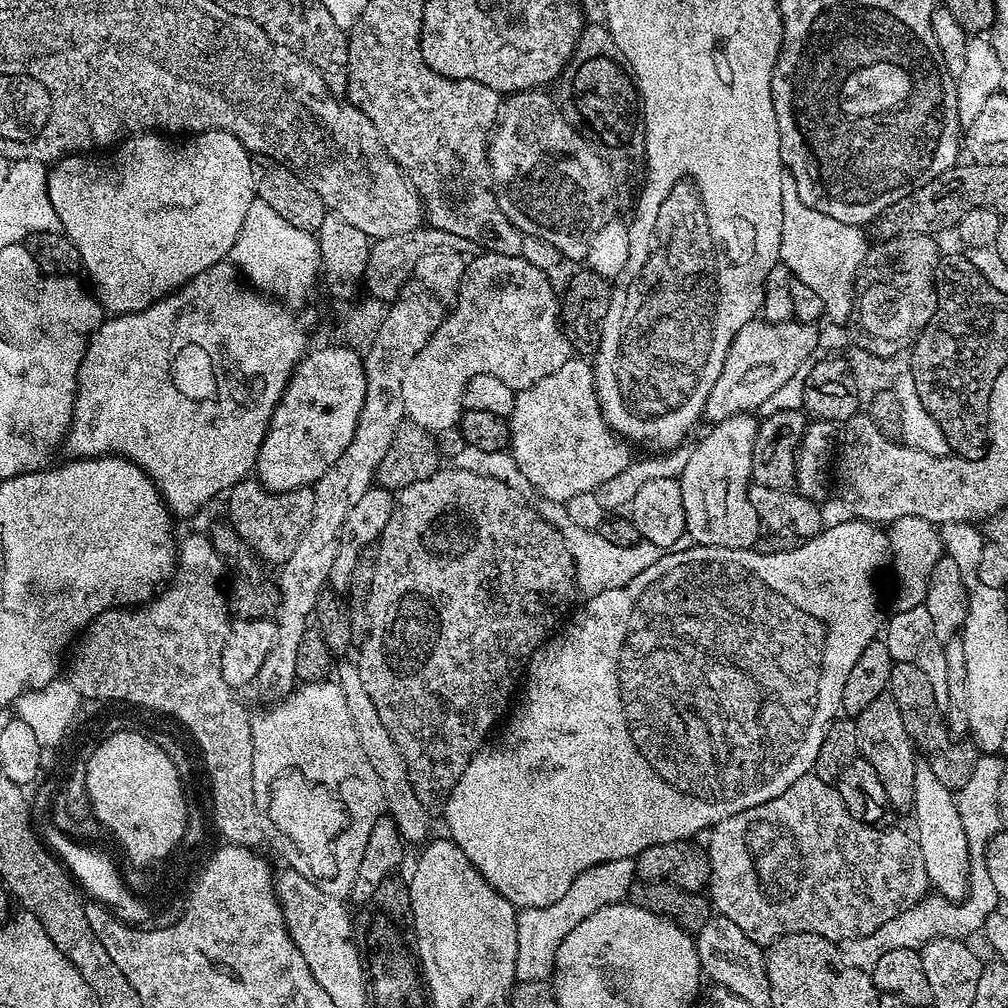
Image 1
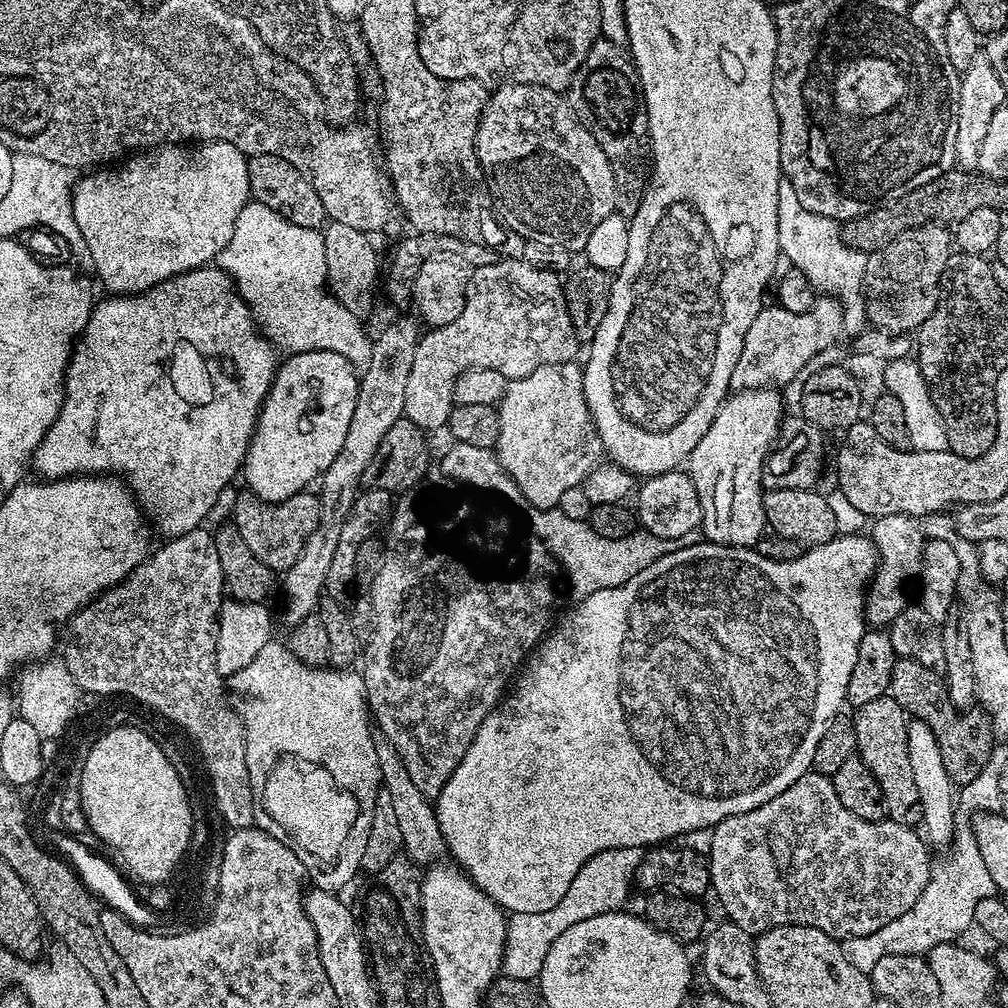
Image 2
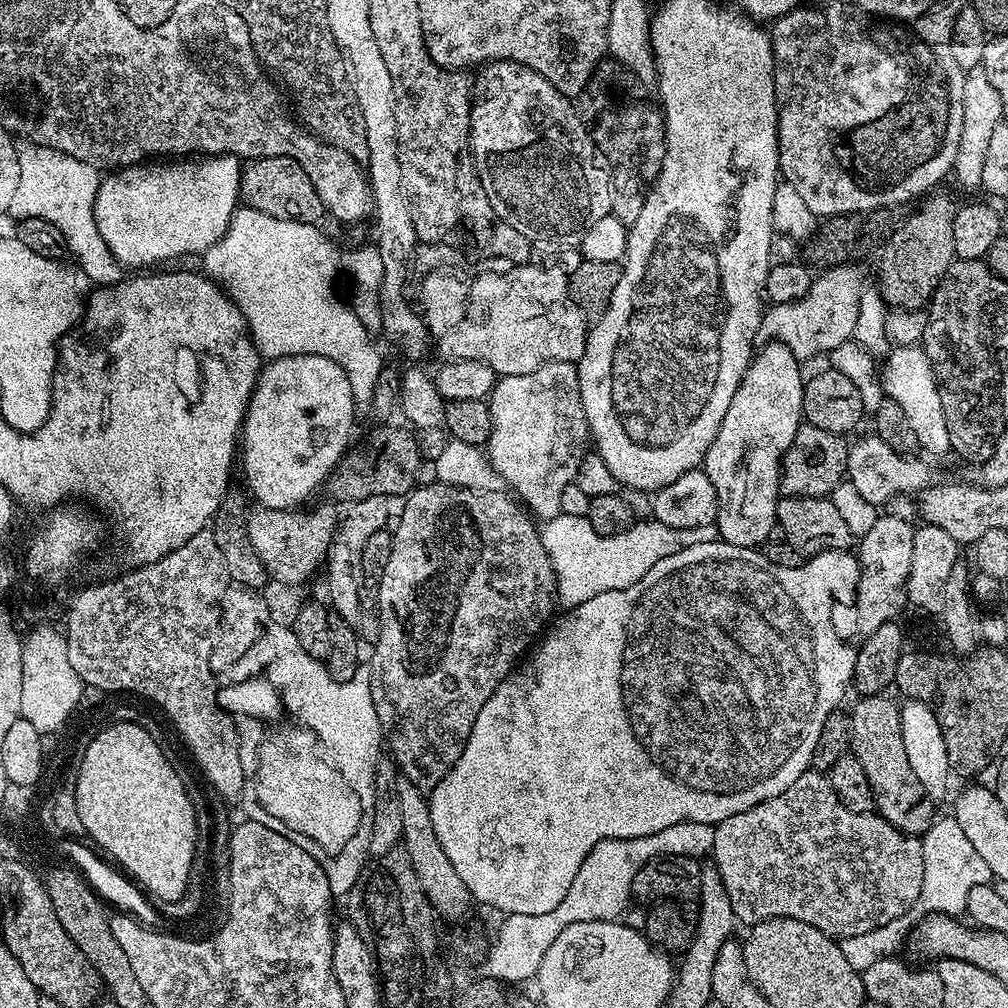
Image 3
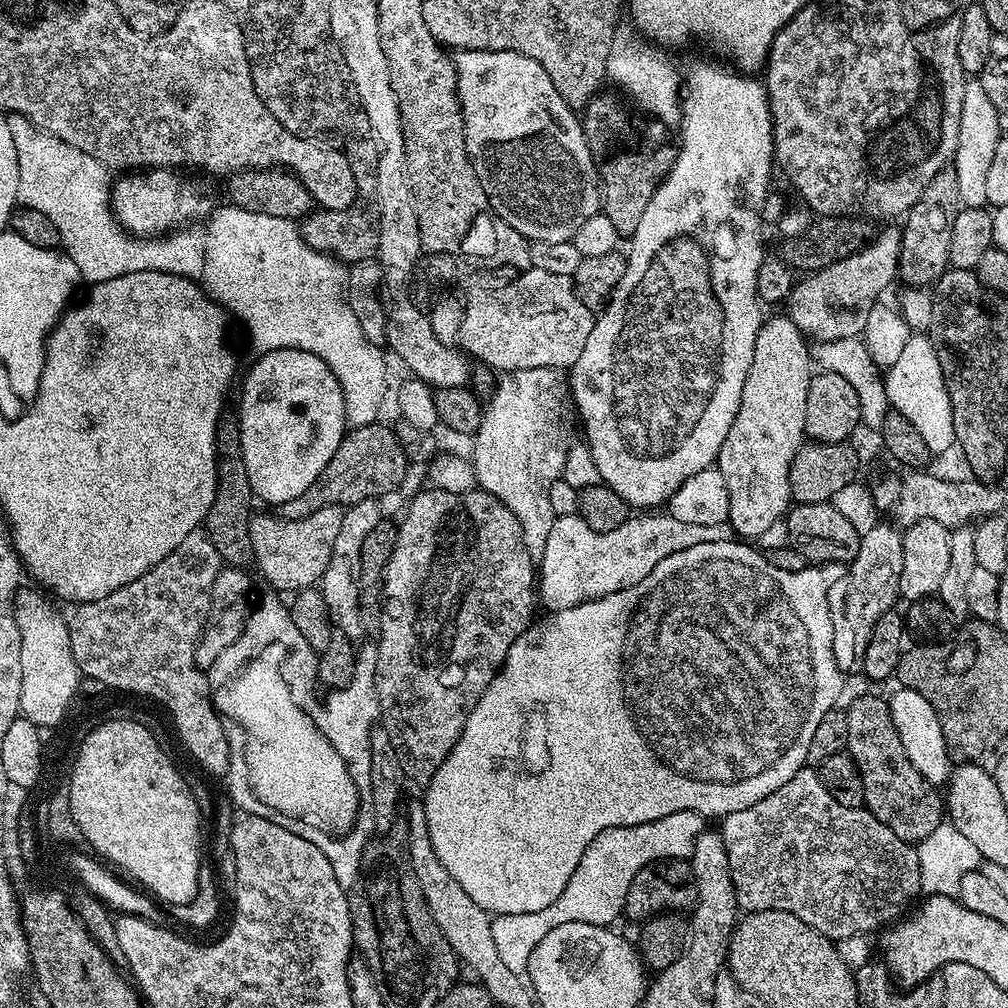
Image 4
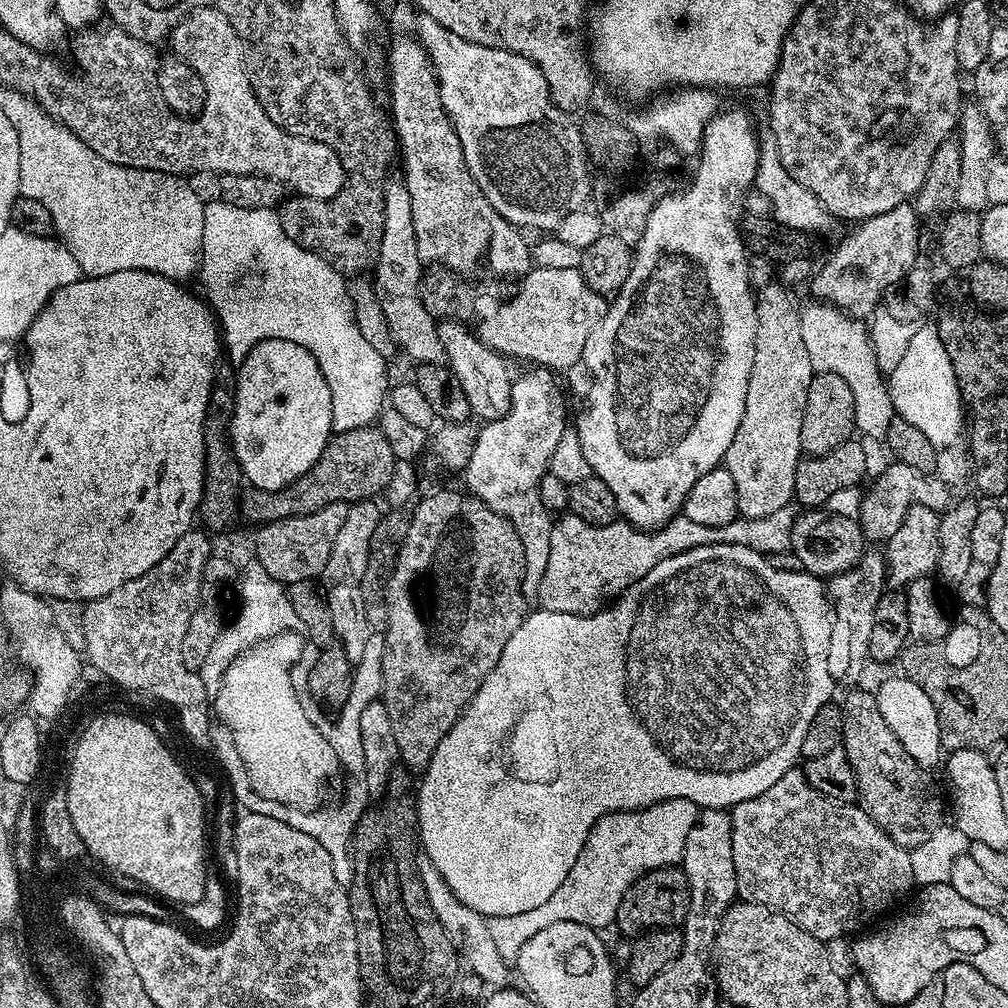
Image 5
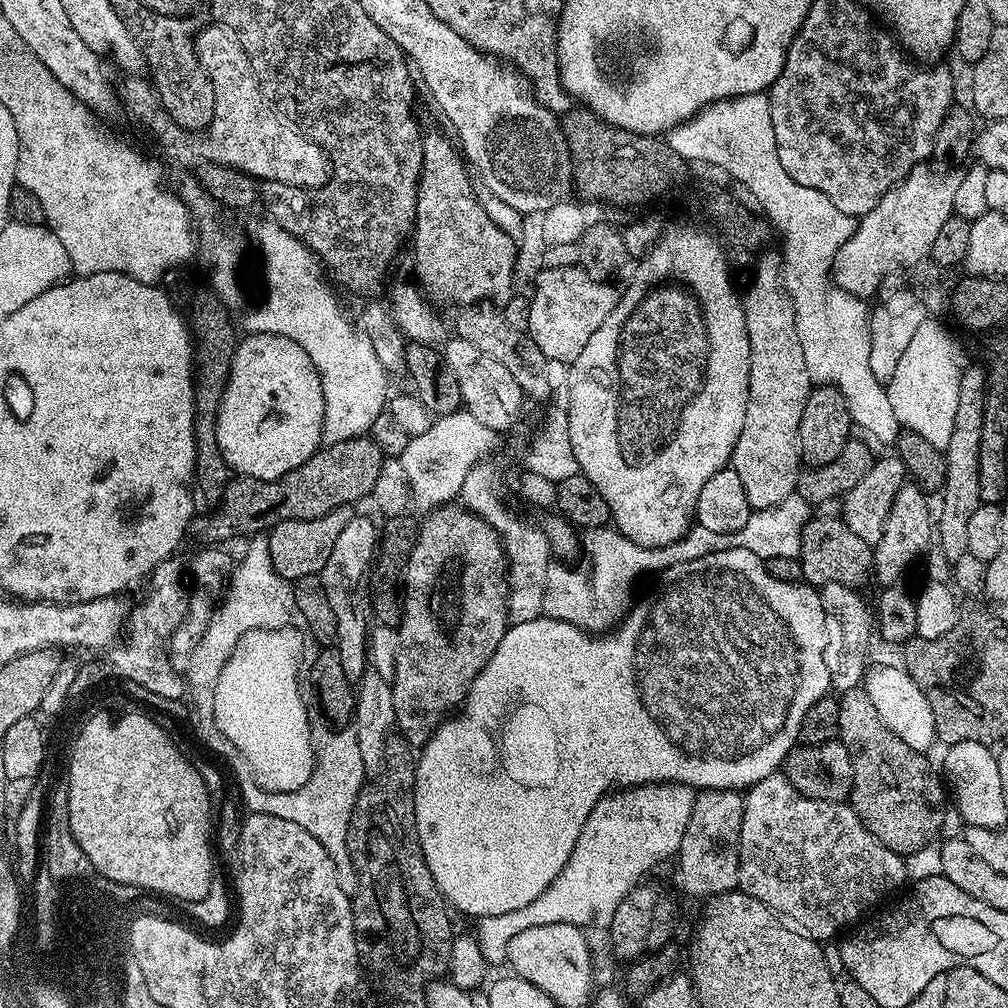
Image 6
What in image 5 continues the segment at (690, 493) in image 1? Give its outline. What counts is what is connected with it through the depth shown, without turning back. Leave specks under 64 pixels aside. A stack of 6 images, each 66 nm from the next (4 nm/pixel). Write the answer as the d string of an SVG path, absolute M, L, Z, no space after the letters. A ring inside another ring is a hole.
M779 282L767 284L756 296L758 326L746 410L722 461L734 478L738 513L746 519L764 519L794 500L794 474L802 459L802 414L814 375L806 342L802 342L801 307L795 294Z

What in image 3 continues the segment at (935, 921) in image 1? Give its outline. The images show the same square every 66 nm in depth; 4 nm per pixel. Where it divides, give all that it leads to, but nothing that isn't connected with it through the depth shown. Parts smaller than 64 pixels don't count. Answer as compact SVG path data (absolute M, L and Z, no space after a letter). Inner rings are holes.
M948 814L941 818L933 819L932 825L922 837L924 846L924 873L922 874L922 890L914 902L910 915L899 916L894 922L886 926L878 926L866 934L854 934L843 937L839 941L840 949L846 962L854 966L854 970L863 973L887 956L896 956L899 948L903 946L904 939L909 939L914 928L914 921L919 922L926 916L950 916L960 918L967 913L970 890L974 886L989 883L993 879L990 866L974 850L974 846L962 834L962 826L958 826L955 815ZM912 919L913 924L912 924ZM909 931L909 932L908 932Z

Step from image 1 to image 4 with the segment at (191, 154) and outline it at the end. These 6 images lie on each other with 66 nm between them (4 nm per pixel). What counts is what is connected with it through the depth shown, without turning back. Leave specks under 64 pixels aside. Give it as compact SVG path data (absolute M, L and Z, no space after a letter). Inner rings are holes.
M153 168L121 176L124 177L117 179L112 186L112 214L117 224L129 234L140 238L167 234L173 231L174 226L187 225L195 221L192 220L195 216L203 217L209 211L207 194L196 184L180 184L175 171Z

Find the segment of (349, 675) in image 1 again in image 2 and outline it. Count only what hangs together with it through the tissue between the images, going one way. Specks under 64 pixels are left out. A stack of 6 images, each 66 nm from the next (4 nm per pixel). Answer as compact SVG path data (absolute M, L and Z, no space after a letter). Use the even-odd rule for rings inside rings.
M383 738L377 739L376 753L378 754L382 790L390 794L390 802L394 805L394 815L398 817L398 827L404 843L403 855L416 866L419 864L431 866L441 863L448 852L448 843L445 842L440 829L433 801L425 798L422 790L418 790L418 786L414 786L410 774L406 774L406 766L402 762L398 750L394 750L390 741Z

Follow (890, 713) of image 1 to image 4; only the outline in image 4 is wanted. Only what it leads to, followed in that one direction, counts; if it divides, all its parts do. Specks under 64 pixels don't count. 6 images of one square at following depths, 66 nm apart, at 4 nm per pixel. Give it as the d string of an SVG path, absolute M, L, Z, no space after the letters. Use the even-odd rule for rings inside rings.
M860 696L849 708L846 708L846 749L852 761L858 766L862 786L864 787L863 807L878 818L898 838L909 842L924 840L946 816L946 804L938 793L937 785L926 782L918 770L914 770L906 750L902 750L902 738L894 730L885 697Z

